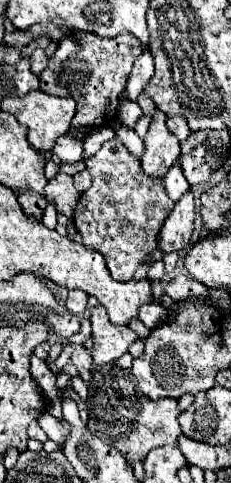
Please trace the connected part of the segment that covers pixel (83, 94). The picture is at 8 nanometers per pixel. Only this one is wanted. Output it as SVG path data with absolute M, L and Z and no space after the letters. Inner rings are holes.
M127 32L115 38L101 38L93 34L93 40L83 40L81 44L65 38L59 42L59 48L49 58L49 66L39 76L41 90L53 96L71 96L83 104L83 112L77 112L73 118L73 128L107 124L117 116L119 94L125 90L127 76L141 50L143 46L139 40Z

